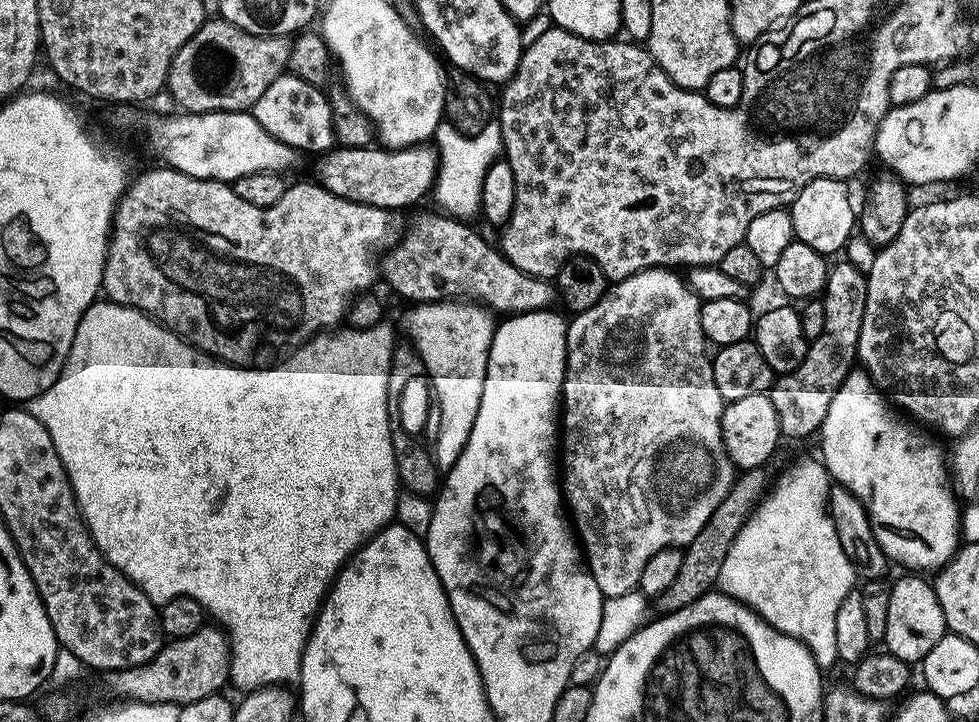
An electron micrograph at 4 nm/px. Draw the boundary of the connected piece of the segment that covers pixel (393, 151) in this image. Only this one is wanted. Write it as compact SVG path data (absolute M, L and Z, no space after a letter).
M432 146L414 148L333 147L316 164L315 183L338 198L389 210L405 210L433 191L438 171L438 152Z

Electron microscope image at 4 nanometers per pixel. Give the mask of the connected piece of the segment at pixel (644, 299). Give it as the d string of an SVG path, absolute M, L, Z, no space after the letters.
M661 266L648 268L645 272L636 272L624 280L617 280L597 304L590 306L590 310L575 313L568 324L568 363L564 365L562 393L562 495L574 531L582 545L587 566L604 597L633 591L639 585L642 566L646 566L646 562L650 562L654 554L664 548L683 549L690 543L698 534L698 530L702 530L702 526L710 522L710 514L718 510L718 502L726 498L734 479L734 465L724 449L720 429L720 416L724 412L726 401L722 394L718 394L718 386L714 382L710 345L704 338L700 321L702 301L688 287L683 275L675 276L672 272L675 271L671 267Z

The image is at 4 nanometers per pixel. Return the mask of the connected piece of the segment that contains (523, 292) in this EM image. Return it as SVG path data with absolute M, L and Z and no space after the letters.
M428 212L425 216L420 216L416 221L407 225L406 231L401 235L400 239L395 244L387 249L386 255L382 260L382 280L385 280L394 291L400 296L405 296L406 299L412 300L411 302L435 302L437 300L456 300L457 298L467 298L472 302L479 302L481 305L487 306L493 313L499 314L519 314L521 312L543 312L551 309L552 296L554 300L554 288L551 283L543 276L531 276L522 270L518 270L518 266L514 266L505 257L499 247L487 244L474 229L471 228L471 223L461 222L447 214L439 214L435 216L434 213Z

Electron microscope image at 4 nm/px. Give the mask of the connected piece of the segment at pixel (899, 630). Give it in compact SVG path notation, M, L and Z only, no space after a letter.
M904 574L900 581L892 588L892 593L886 596L888 609L886 610L886 630L884 631L883 647L894 658L902 658L909 666L923 661L934 646L938 646L940 639L946 634L946 625L942 606L936 597L936 589L931 583L923 580L920 574Z

